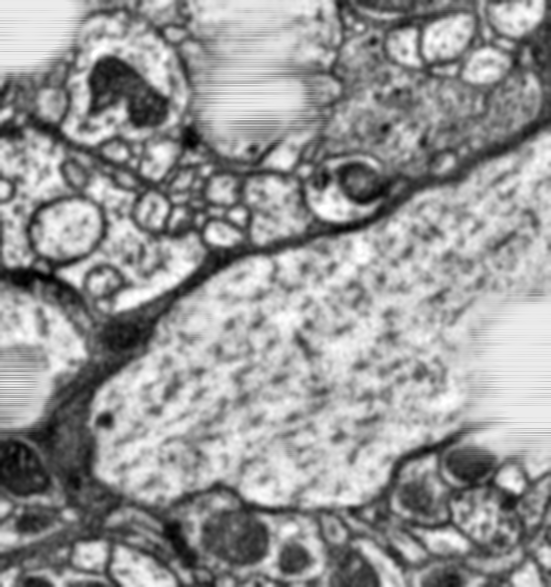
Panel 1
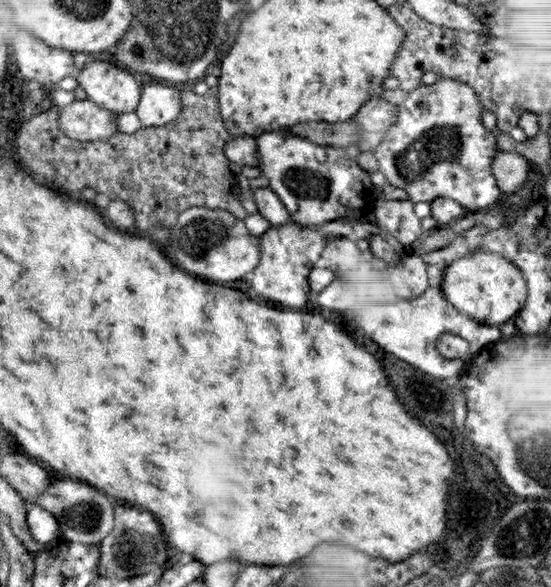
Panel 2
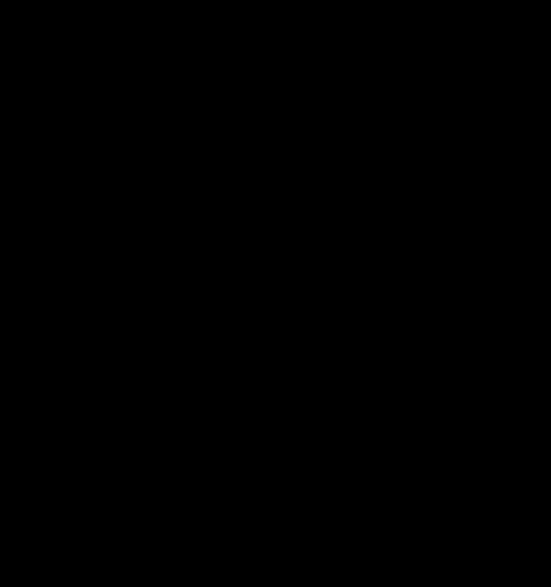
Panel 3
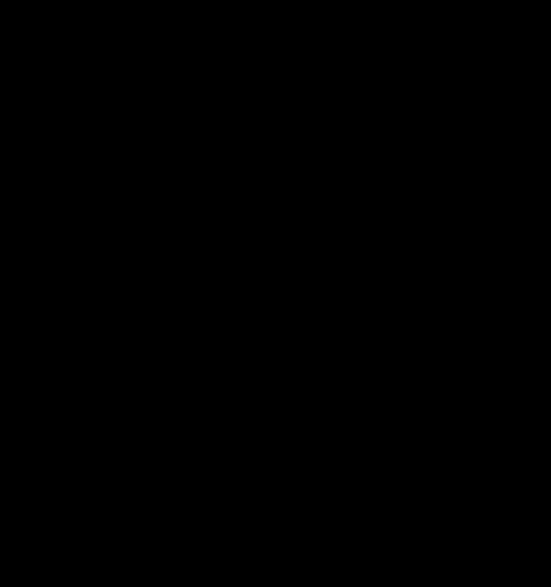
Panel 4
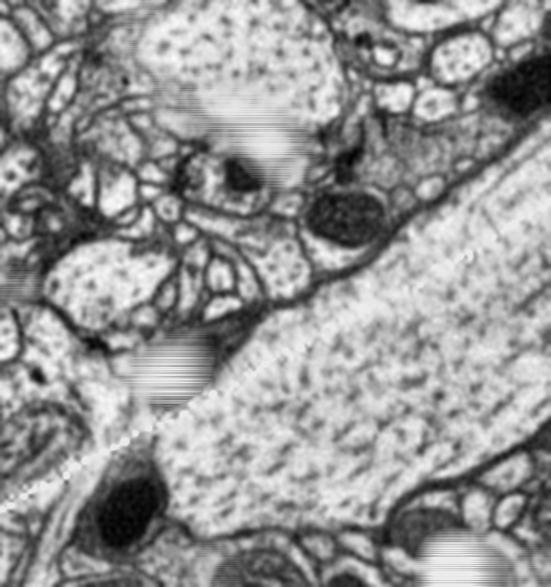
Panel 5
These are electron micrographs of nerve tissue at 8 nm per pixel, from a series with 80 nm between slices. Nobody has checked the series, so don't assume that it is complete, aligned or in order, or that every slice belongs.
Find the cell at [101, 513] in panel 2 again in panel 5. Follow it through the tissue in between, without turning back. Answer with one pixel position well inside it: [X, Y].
[477, 504]

